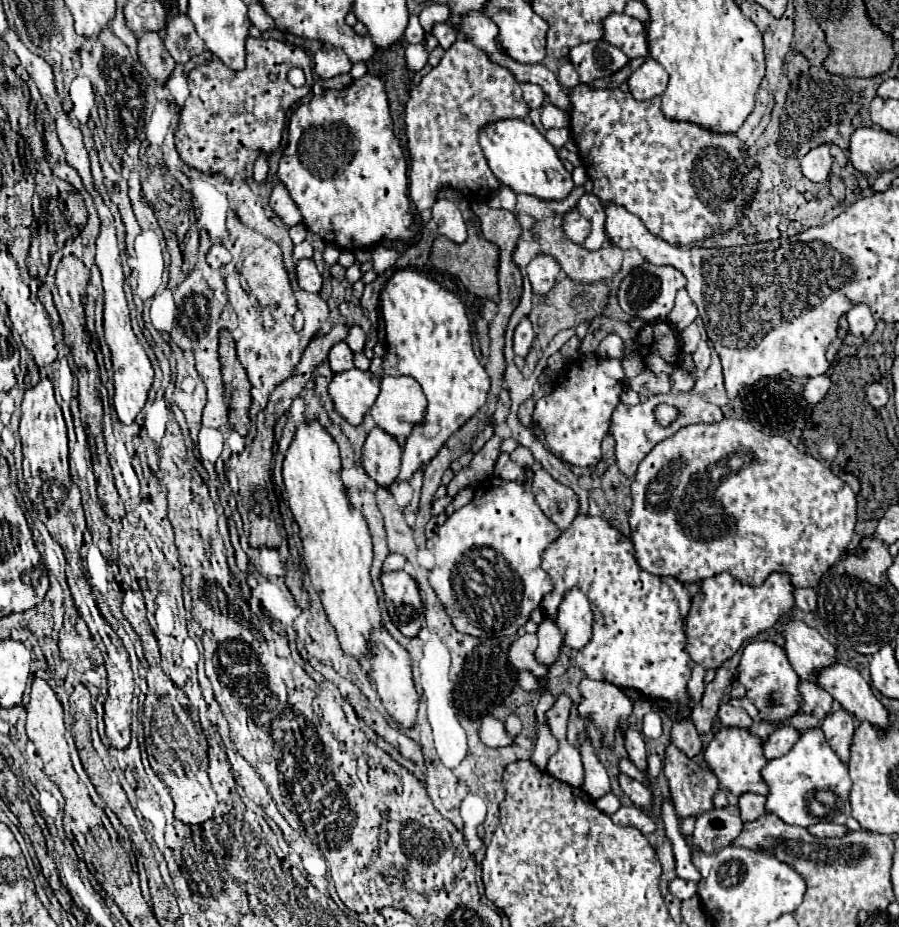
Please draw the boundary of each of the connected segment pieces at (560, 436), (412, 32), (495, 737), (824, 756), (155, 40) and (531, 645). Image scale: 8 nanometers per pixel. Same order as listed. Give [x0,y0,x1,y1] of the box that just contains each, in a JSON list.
[[534,357,624,467],[404,15,424,43],[480,715,514,747],[762,729,860,829],[138,33,176,83],[510,635,548,681]]

